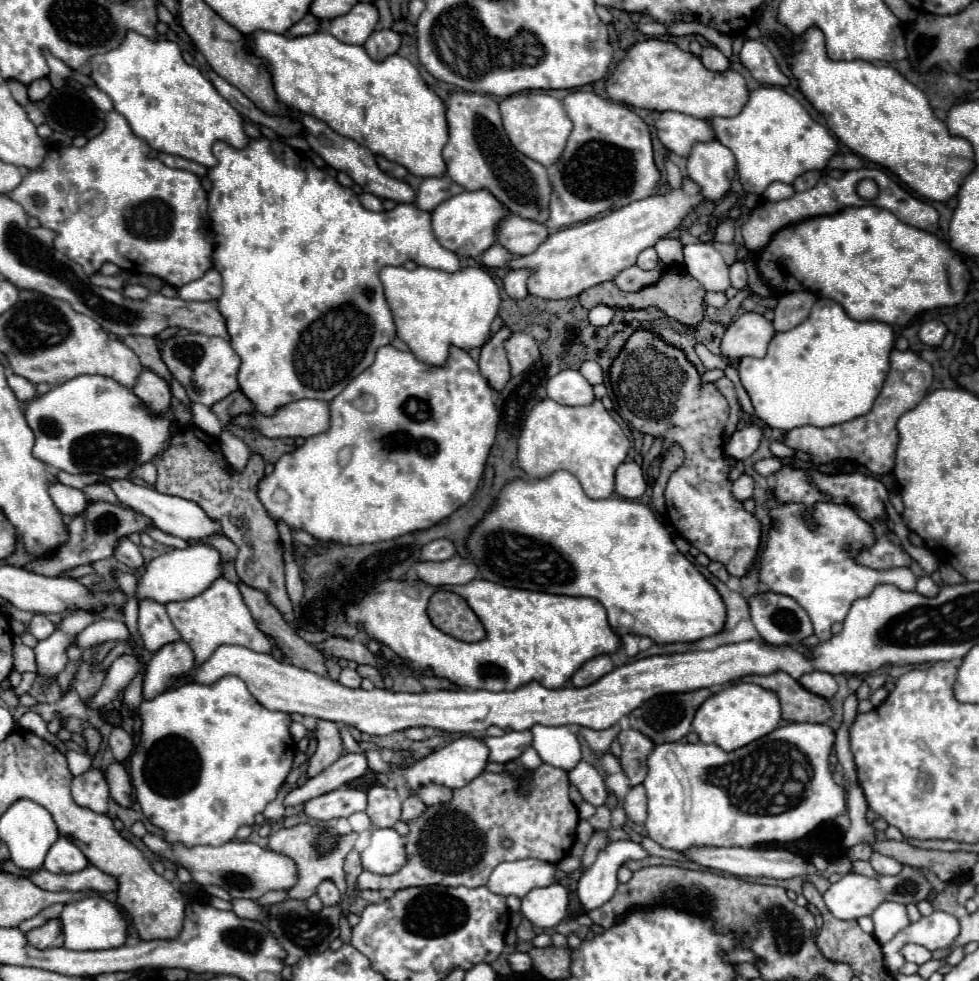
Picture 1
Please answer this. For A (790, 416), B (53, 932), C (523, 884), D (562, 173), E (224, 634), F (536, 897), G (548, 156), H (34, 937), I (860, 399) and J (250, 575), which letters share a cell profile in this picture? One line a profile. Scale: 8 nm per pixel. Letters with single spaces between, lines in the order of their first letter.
A I
B H
C
D
E
F
G
J

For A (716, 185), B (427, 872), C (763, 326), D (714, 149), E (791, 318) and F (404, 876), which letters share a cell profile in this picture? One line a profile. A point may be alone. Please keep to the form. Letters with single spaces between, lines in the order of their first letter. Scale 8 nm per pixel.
A D
B F
C
E

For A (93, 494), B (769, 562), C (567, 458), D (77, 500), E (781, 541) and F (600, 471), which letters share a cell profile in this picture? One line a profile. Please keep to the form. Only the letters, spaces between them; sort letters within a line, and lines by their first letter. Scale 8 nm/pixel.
A
B E
C F
D

